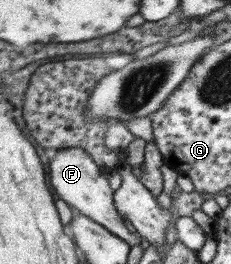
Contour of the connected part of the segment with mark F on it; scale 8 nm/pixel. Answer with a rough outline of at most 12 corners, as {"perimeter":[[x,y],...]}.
{"perimeter":[[81,147],[57,150],[51,187],[72,210],[129,244],[105,172]]}

